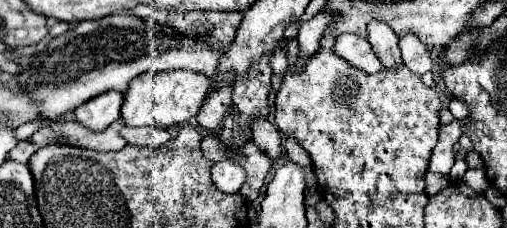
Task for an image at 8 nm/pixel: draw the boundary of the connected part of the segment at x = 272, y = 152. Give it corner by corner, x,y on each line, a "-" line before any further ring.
256,118
252,122
252,140
272,160
278,160
282,156
282,136
280,136
280,132
268,120

